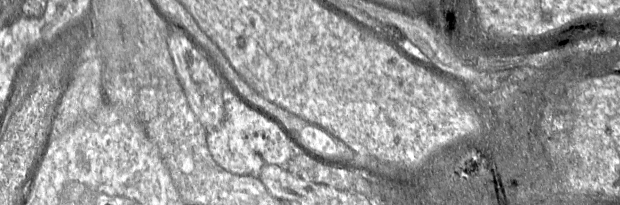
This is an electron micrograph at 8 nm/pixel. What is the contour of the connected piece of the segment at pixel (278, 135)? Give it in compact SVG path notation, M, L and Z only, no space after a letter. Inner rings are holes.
M226 85L223 99L225 118L219 128L207 133L207 146L214 161L224 170L246 176L257 176L265 165L287 170L290 159L303 153L280 124L247 107L231 95Z

